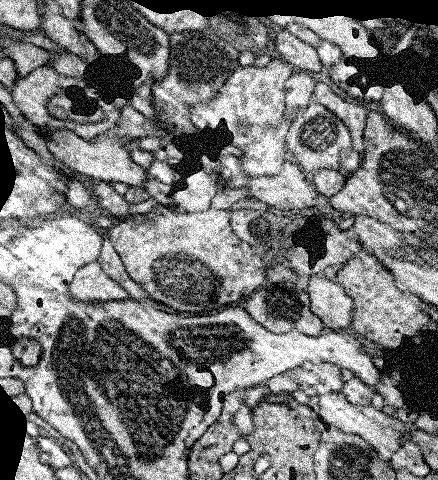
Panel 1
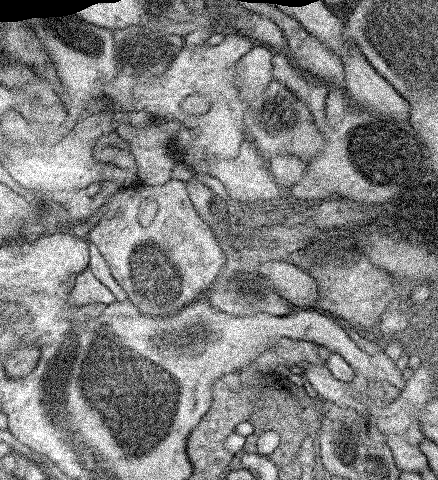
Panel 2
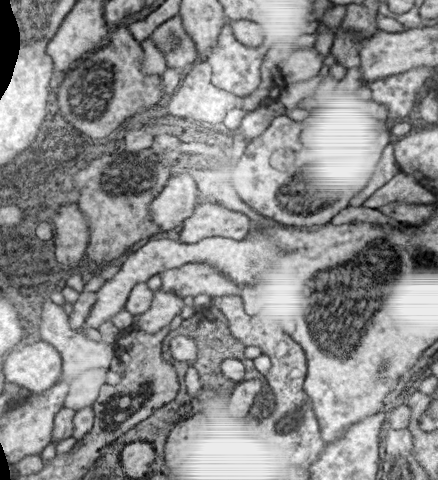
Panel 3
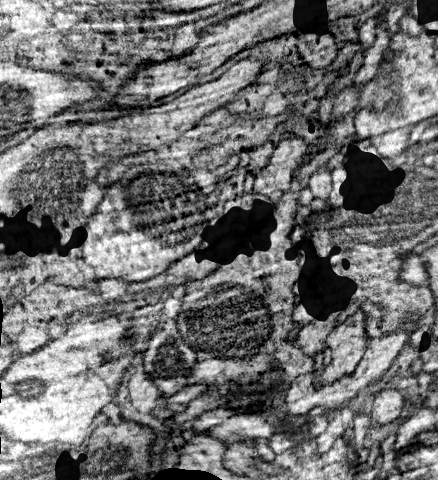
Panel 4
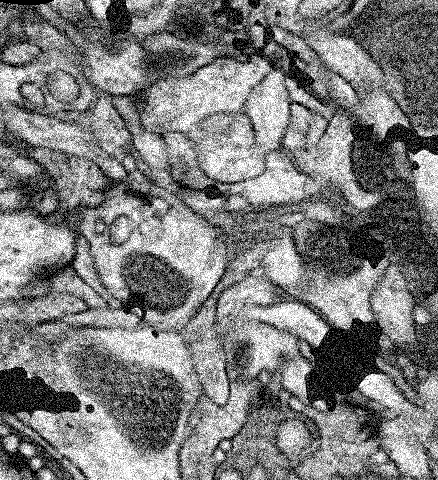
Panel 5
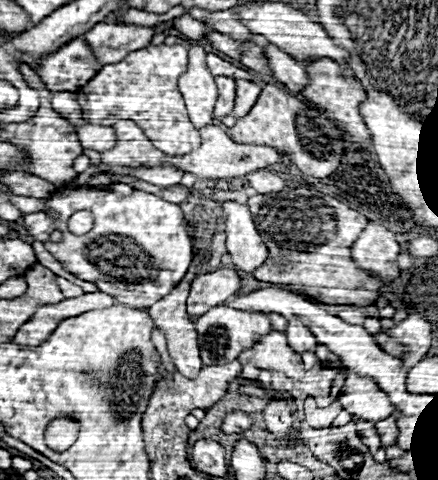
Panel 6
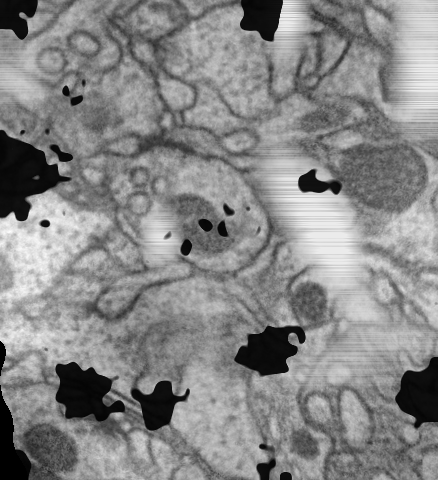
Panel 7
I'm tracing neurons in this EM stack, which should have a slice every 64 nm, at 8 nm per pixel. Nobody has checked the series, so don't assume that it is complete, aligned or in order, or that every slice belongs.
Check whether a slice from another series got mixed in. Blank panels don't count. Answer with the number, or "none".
4

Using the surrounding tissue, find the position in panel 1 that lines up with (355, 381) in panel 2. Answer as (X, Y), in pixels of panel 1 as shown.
(369, 406)

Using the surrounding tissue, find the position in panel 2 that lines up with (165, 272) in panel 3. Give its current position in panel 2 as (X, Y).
(307, 342)

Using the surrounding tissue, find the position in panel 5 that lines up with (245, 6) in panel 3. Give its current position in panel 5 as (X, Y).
(220, 98)

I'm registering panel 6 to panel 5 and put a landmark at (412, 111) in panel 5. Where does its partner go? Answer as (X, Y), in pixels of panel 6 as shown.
(363, 70)

